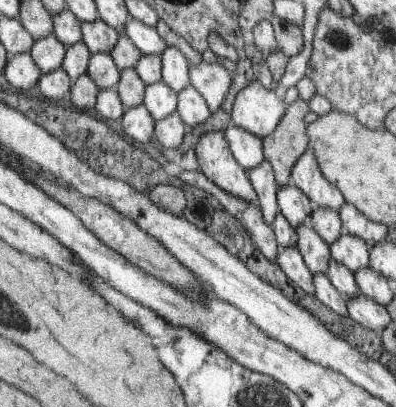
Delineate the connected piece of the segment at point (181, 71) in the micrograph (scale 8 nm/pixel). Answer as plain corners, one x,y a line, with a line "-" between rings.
167,46
161,56
162,81
165,82
171,89
177,93
190,83
188,72
188,59
182,51
179,51
175,46

